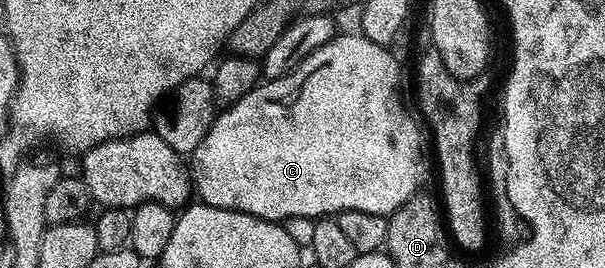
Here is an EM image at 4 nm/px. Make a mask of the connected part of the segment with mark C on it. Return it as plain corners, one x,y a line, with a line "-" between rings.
336,33
329,44
321,44
297,68
293,68
285,76
260,81
249,93
241,96
241,100
224,105
216,113
209,132
205,132
205,140
197,144
197,148
189,156
189,173
196,195
200,194
202,205
216,206
226,210
236,210
242,214
252,214
258,218
268,218
271,222
282,223
284,218
305,216
316,220
324,216
337,216
342,210
357,212
373,212
390,216
401,204
405,204
420,189
419,177
423,174
423,146
419,143
419,130
413,119
407,115
403,102
399,99
399,70
401,64
390,55
388,47
373,44
373,40
363,37
362,33

